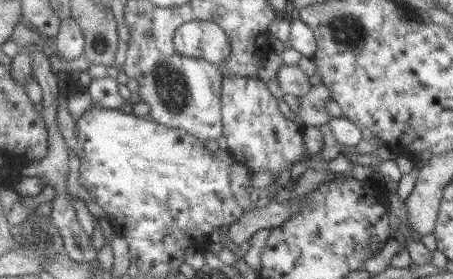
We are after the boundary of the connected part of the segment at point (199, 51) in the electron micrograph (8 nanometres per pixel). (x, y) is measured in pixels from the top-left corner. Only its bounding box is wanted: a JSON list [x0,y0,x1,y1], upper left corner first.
[174,20,232,68]

